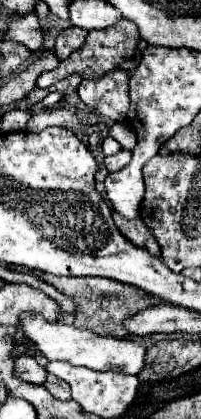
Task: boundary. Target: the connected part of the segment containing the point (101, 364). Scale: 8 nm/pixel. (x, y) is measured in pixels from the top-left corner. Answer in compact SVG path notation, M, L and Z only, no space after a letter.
M22 316L22 328L46 360L62 360L72 366L84 366L92 370L120 370L126 374L138 374L146 362L146 348L134 340L108 338L90 330L78 330L62 322L48 324L42 320L42 316Z

